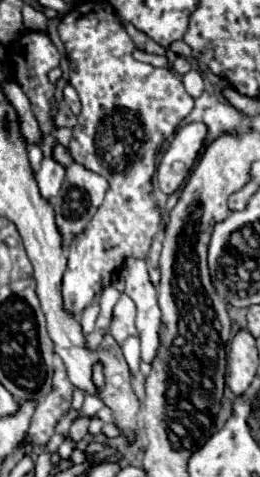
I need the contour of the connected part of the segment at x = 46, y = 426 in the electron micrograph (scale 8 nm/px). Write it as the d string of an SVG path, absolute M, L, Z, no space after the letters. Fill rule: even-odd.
M63 369L55 371L53 377L53 391L45 397L43 403L37 403L27 437L31 445L45 447L49 439L55 435L55 425L61 417L67 415L73 401L73 385L69 383Z

